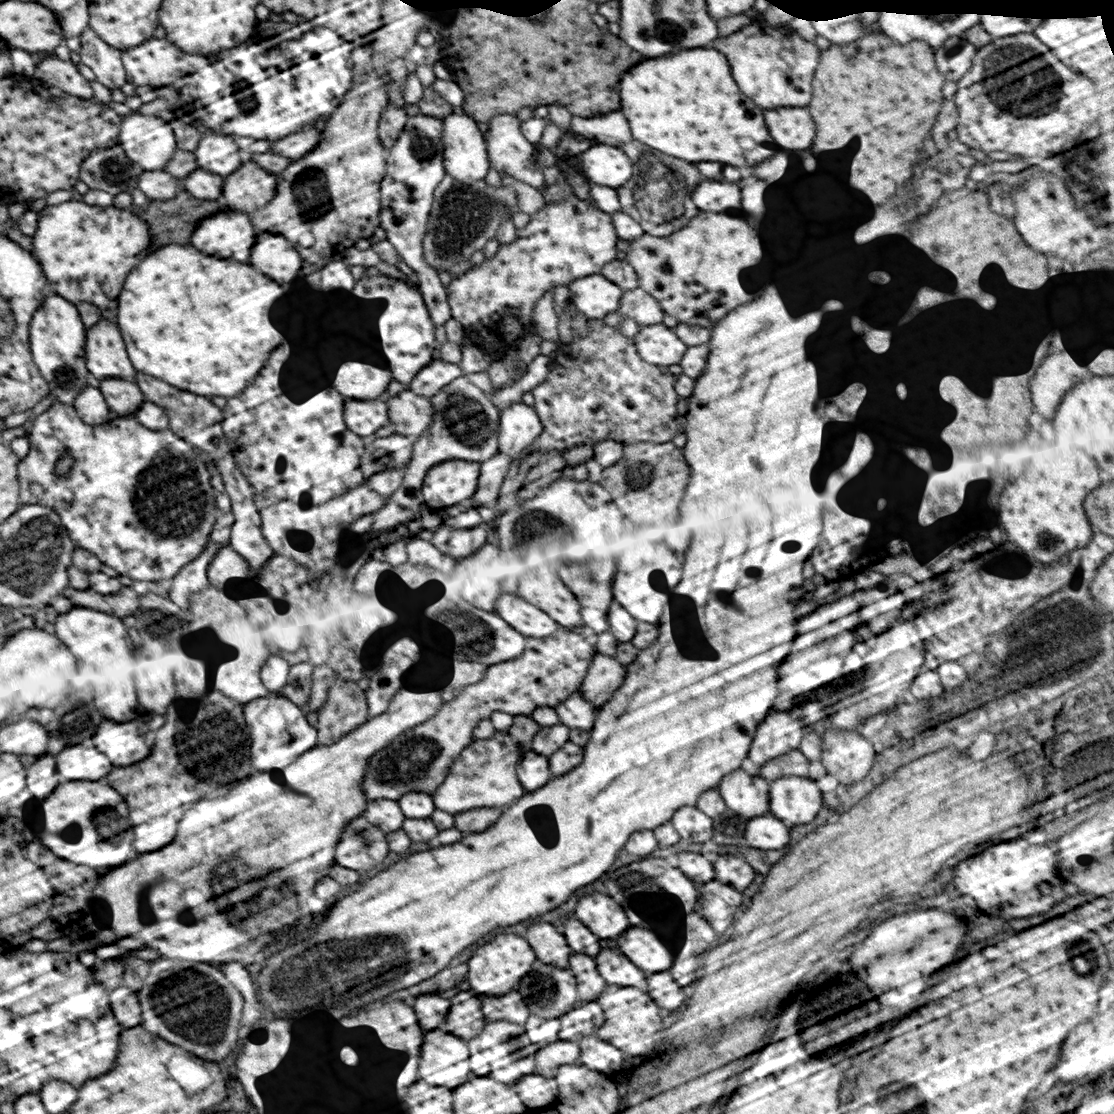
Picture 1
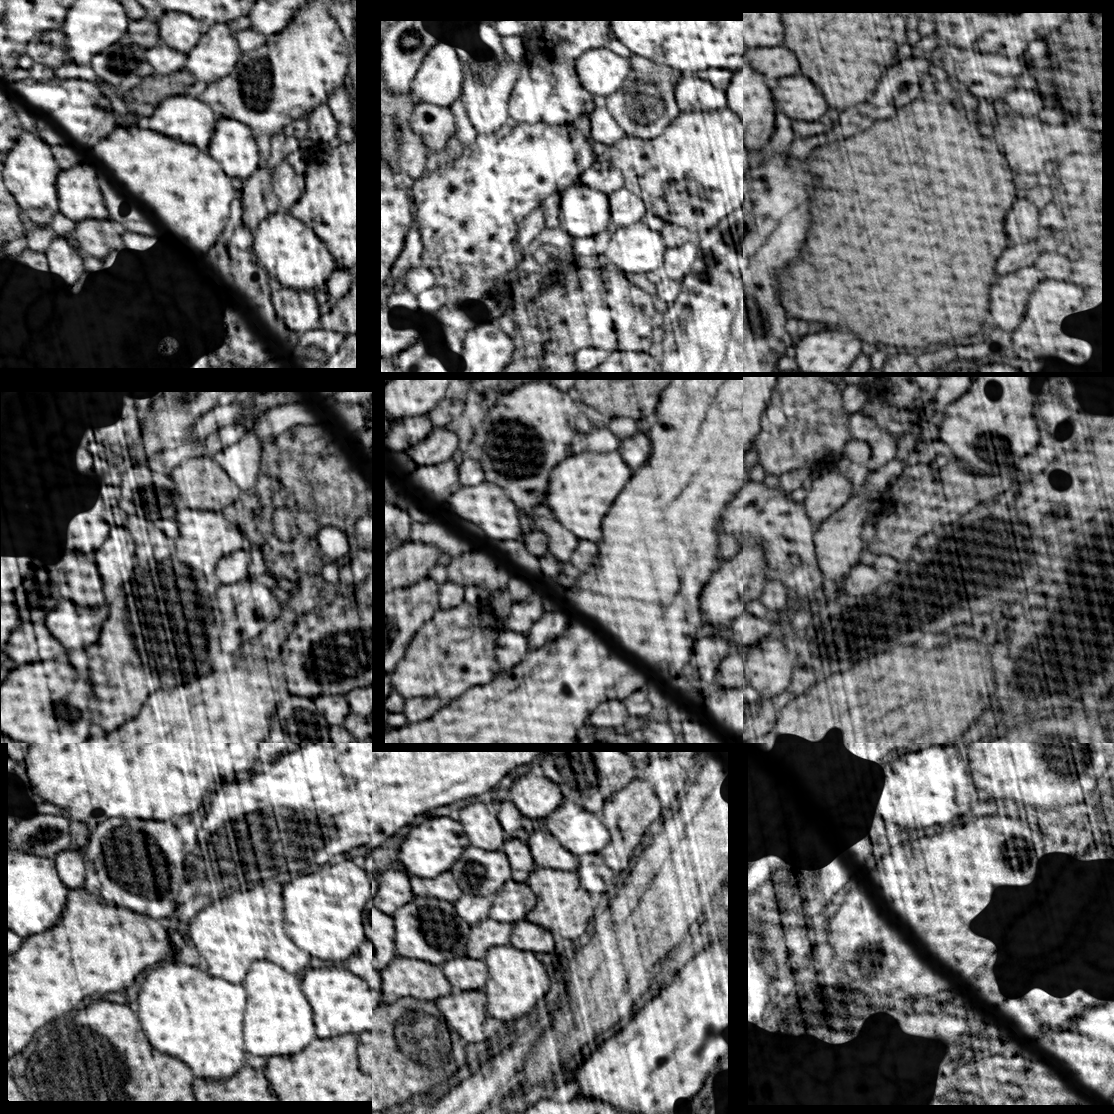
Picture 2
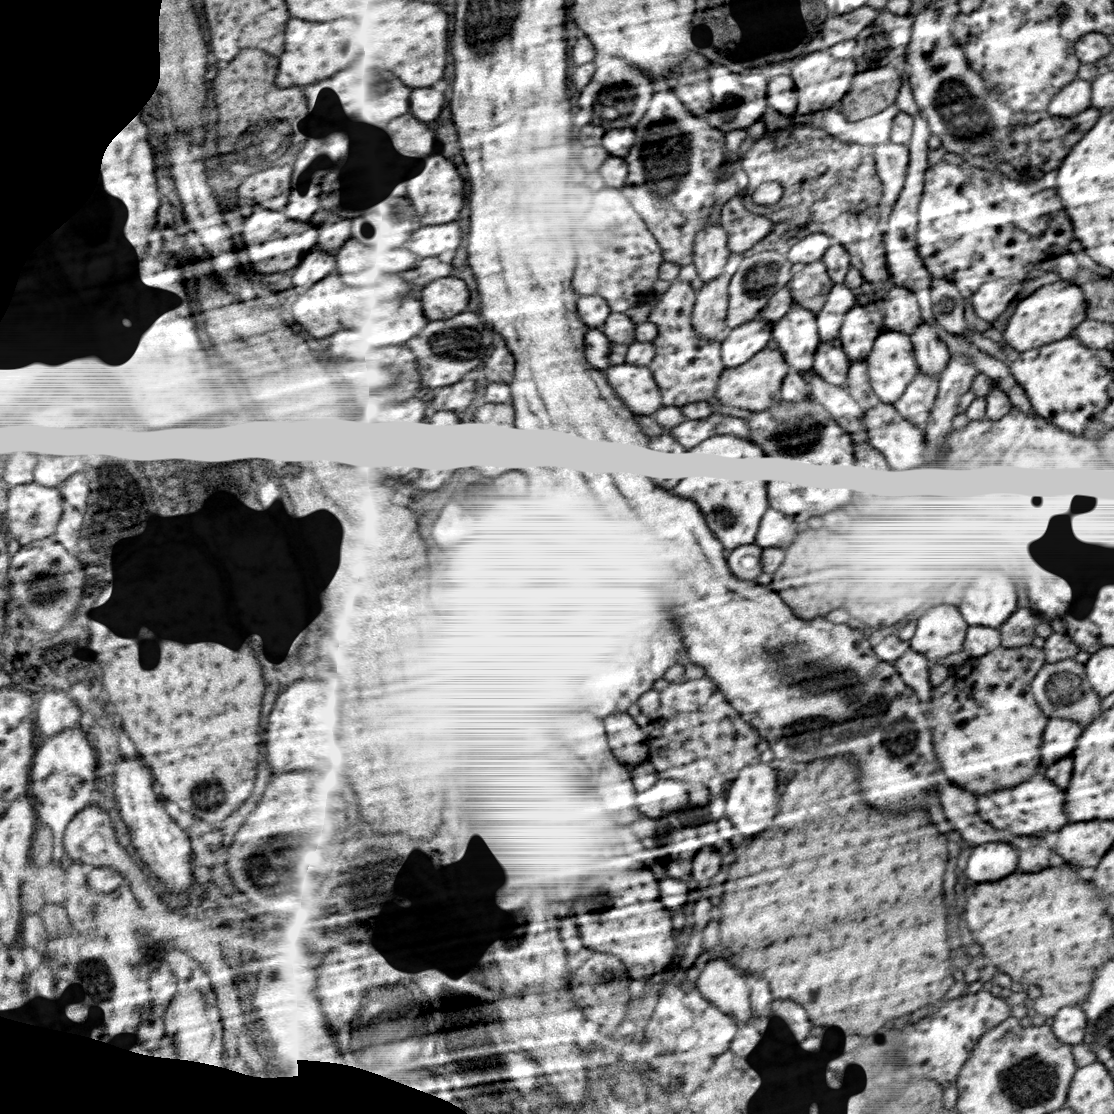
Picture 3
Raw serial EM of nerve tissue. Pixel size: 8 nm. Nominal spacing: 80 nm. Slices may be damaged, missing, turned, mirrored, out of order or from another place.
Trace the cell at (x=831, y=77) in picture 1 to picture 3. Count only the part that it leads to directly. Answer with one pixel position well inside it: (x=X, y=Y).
(x=1050, y=931)

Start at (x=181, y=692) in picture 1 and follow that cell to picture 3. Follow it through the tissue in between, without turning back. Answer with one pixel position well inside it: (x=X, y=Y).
(x=836, y=28)

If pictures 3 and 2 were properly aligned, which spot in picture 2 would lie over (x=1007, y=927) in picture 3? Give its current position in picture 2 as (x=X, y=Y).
(x=859, y=61)

